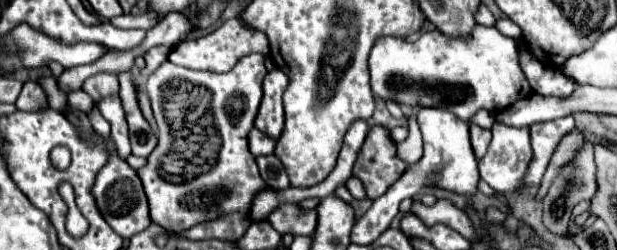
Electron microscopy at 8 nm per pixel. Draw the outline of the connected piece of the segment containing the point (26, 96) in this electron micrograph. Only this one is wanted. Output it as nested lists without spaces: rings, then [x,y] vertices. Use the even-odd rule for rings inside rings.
[[[27,81],[23,85],[23,91],[17,99],[17,109],[21,111],[41,111],[41,109],[49,109],[49,101],[47,97],[37,97],[37,83],[35,81]]]

